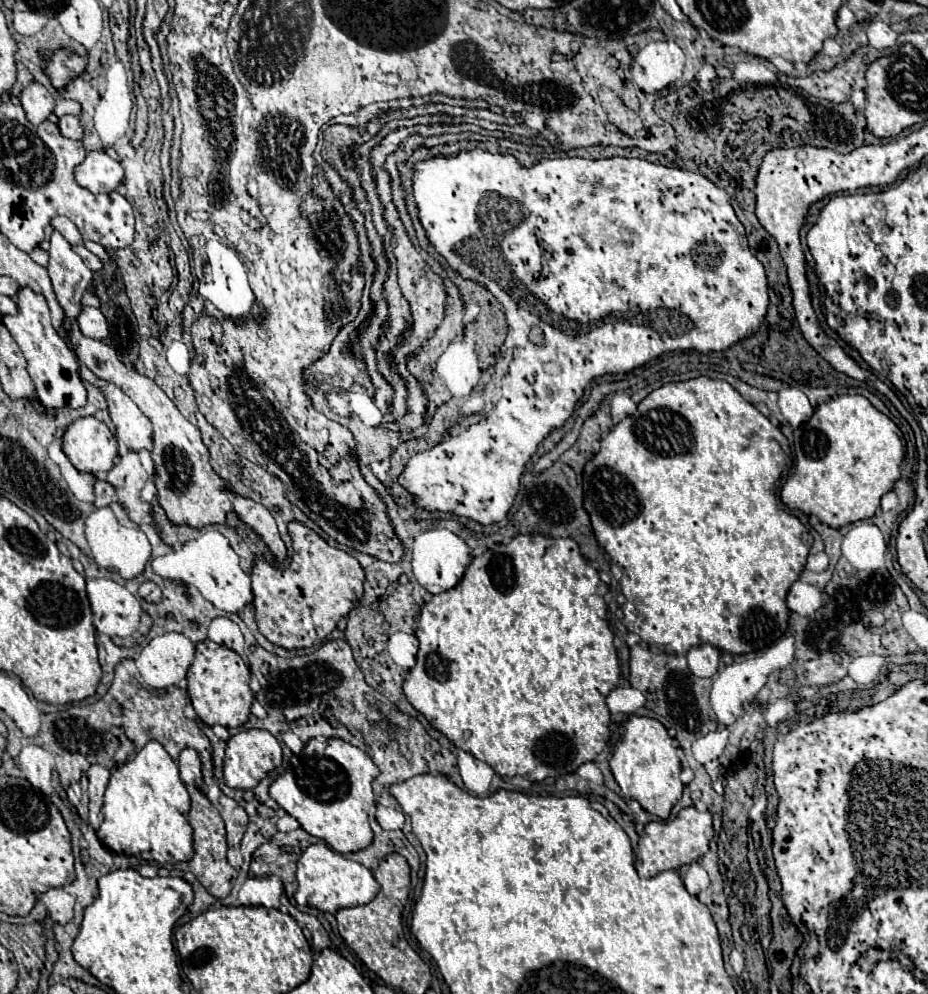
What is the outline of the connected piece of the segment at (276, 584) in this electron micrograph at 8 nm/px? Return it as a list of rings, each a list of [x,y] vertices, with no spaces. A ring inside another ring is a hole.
[[[299,522],[289,524],[289,532],[293,538],[293,556],[291,564],[287,568],[273,568],[265,560],[257,560],[255,568],[251,572],[253,580],[253,606],[255,606],[255,618],[257,618],[257,628],[259,632],[273,644],[285,648],[285,650],[297,650],[297,648],[307,648],[323,642],[325,636],[329,636],[341,618],[345,618],[359,602],[363,596],[363,568],[359,562],[349,556],[343,550],[331,548],[321,536],[317,536],[313,530]]]

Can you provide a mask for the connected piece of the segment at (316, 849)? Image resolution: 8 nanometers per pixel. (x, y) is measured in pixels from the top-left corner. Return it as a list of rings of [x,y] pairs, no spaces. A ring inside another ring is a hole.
[[[323,842],[311,844],[301,860],[297,860],[297,902],[301,904],[309,904],[304,906],[313,906],[321,912],[331,912],[337,914],[337,910],[347,908],[347,906],[359,906],[359,904],[367,904],[371,902],[377,892],[381,890],[381,886],[377,884],[377,880],[373,878],[371,870],[365,868],[363,864],[345,858],[343,854],[335,852],[333,848],[329,848]]]

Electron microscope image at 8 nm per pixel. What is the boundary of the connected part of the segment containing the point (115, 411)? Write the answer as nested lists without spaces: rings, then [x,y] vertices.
[[[83,366],[83,380],[91,382],[93,386],[101,388],[105,392],[105,400],[109,406],[109,414],[117,432],[117,438],[129,448],[129,450],[151,450],[151,422],[147,416],[137,408],[137,404],[115,384],[109,384],[107,380],[101,380],[93,376],[89,368]]]

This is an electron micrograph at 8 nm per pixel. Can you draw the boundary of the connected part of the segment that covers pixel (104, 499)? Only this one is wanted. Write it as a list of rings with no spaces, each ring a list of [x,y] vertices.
[[[97,480],[95,482],[95,506],[97,508],[109,506],[113,496],[115,496],[115,488],[109,482],[105,482],[105,480]]]

